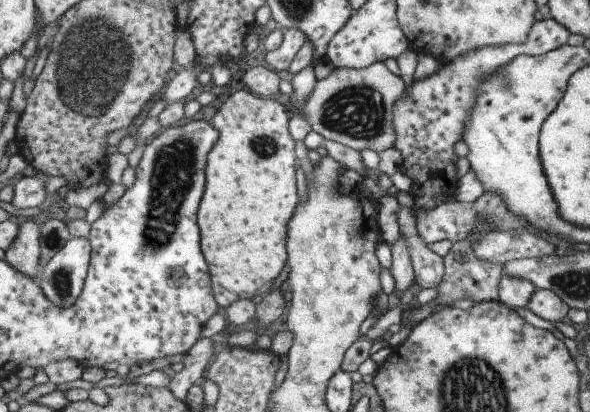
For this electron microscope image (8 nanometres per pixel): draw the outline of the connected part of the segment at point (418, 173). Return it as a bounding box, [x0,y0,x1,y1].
[394,17,571,211]

